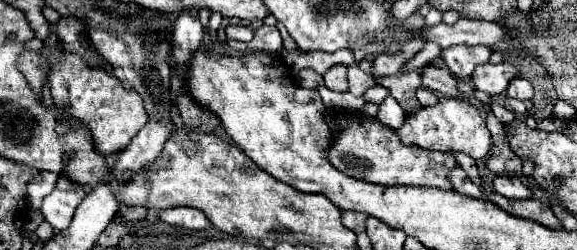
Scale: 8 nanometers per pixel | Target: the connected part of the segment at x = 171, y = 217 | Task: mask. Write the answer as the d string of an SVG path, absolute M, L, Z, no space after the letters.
M169 208L169 210L161 210L159 218L167 224L173 226L183 226L183 228L191 228L191 230L203 230L209 226L209 218L203 216L201 210L197 208Z

